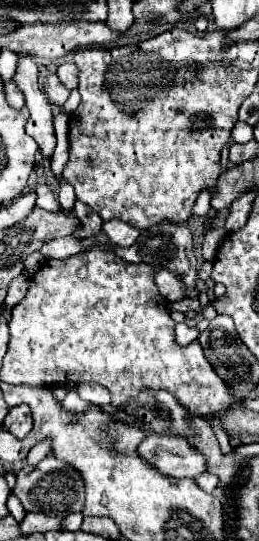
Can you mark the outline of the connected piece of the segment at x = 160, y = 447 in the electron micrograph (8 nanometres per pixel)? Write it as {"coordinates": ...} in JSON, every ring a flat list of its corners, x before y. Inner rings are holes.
{"coordinates":[[153,434,137,446,137,456,159,468,161,474,177,480,195,480,205,472,205,458,199,452,191,450,189,444,183,442,183,438,159,438,157,434]]}

